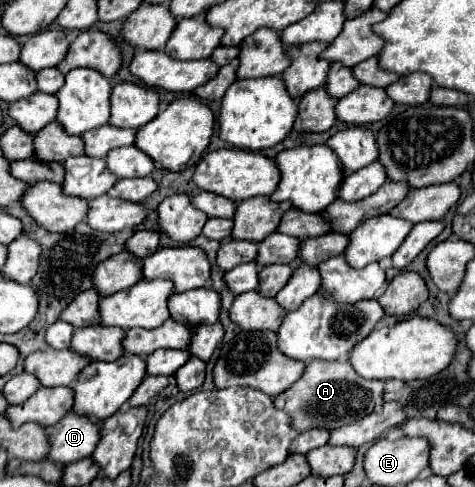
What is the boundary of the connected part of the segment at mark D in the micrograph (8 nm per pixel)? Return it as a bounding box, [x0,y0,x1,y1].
[48,412,100,466]

